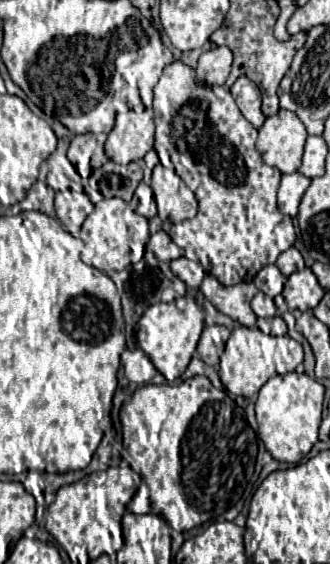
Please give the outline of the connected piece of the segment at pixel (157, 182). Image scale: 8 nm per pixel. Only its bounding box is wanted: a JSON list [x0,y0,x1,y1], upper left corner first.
[150,163,198,225]

